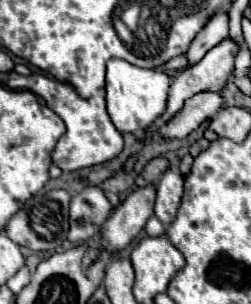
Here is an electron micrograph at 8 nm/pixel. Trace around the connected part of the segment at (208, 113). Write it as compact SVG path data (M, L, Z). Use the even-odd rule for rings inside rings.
M197 93L193 95L185 107L171 119L171 123L163 129L159 129L159 135L163 139L177 139L177 137L187 137L191 131L195 131L201 121L213 117L217 109L221 107L223 99L219 93Z

